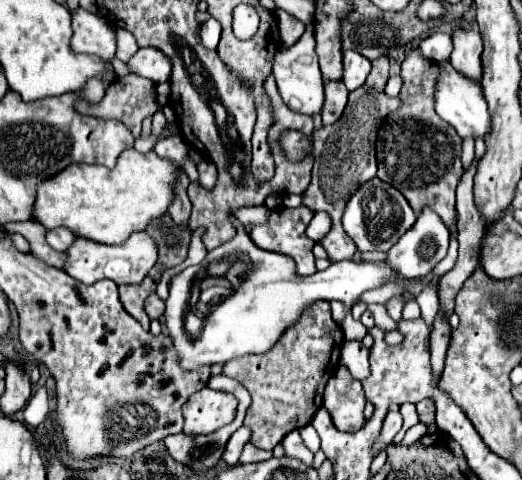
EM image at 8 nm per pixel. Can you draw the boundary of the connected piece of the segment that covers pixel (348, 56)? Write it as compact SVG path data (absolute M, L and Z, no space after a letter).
M344 51L342 83L346 85L348 91L354 91L360 85L364 85L368 73L370 73L370 61L366 57L362 57L360 53L354 53L354 51Z

